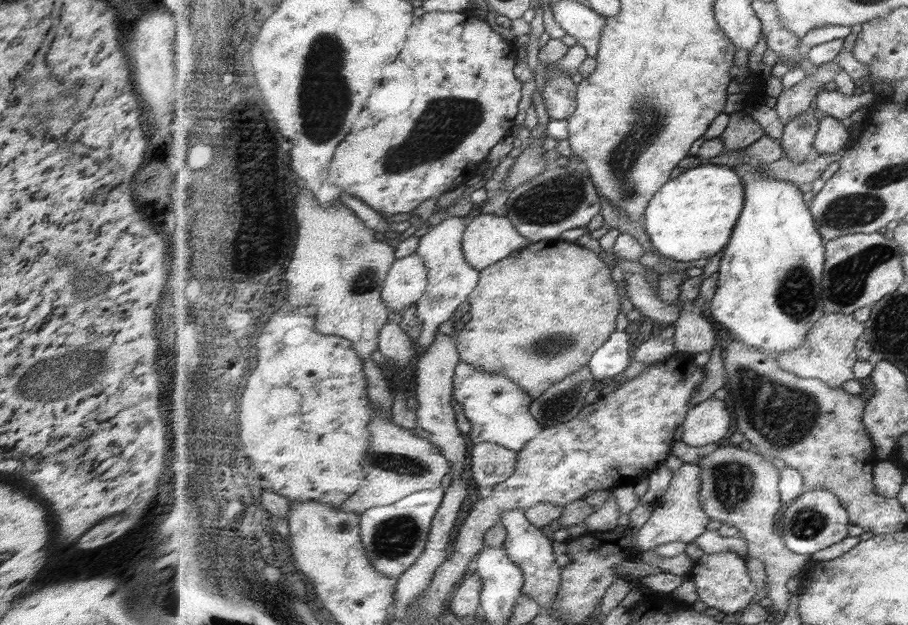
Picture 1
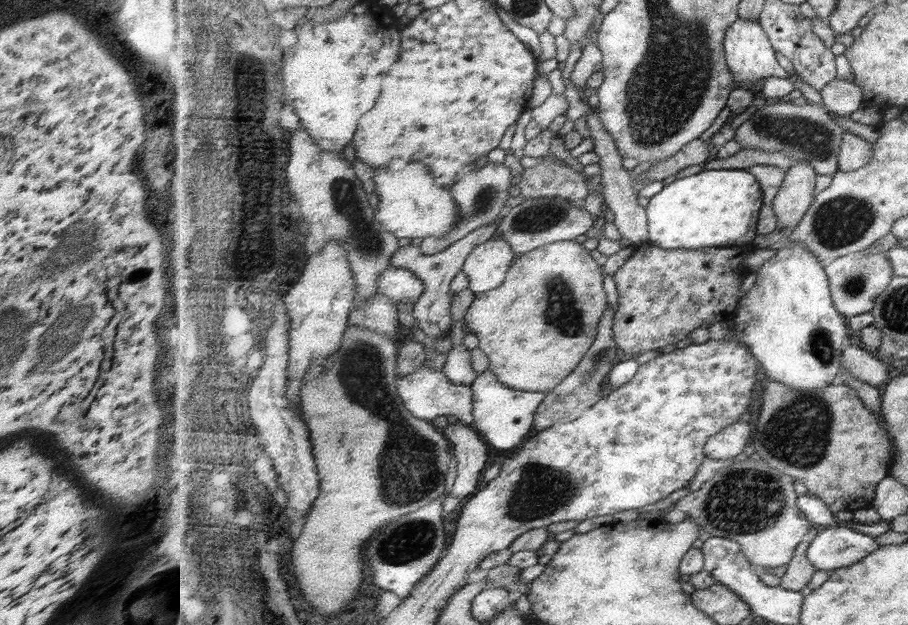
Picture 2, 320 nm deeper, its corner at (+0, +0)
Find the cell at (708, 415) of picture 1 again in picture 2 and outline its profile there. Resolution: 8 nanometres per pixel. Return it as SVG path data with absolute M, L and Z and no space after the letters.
M739 422L727 427L719 435L711 436L705 445L706 456L715 460L729 460L745 452L745 446L751 440L751 424Z

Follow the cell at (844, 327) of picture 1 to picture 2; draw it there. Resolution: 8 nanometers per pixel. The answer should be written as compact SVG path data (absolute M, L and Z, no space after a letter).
M853 344L846 348L841 359L843 372L849 371L855 378L864 380L871 386L881 388L889 383L889 362L877 352Z

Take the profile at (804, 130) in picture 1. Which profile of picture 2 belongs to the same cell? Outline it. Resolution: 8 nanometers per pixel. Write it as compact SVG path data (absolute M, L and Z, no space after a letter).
M799 162L787 171L785 182L773 202L774 215L782 230L797 228L809 213L818 195L815 194L817 174L808 162Z

